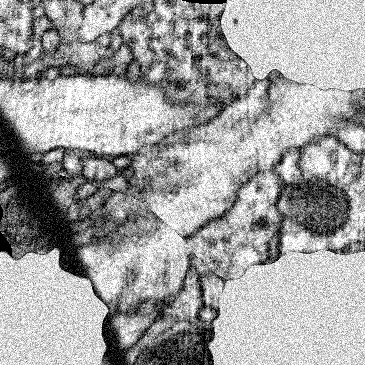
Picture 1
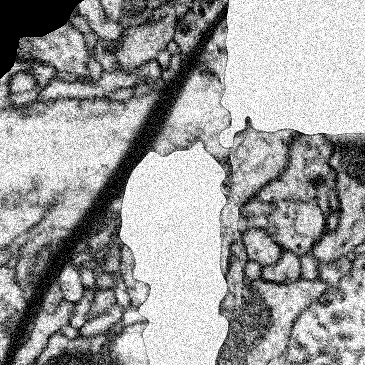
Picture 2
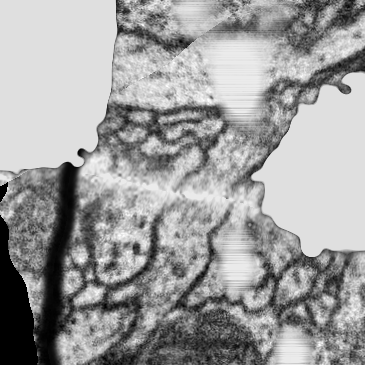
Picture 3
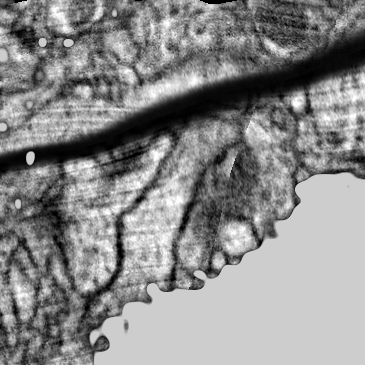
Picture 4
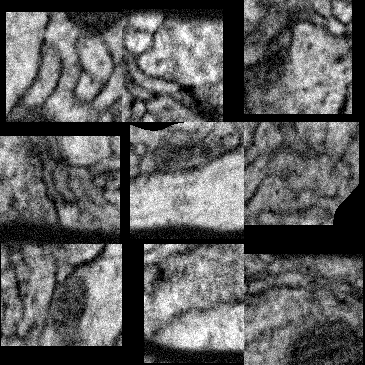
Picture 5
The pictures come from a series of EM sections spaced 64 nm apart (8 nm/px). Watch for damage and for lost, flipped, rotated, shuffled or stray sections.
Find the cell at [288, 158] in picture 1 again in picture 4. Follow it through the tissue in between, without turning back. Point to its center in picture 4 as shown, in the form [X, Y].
[295, 99]

